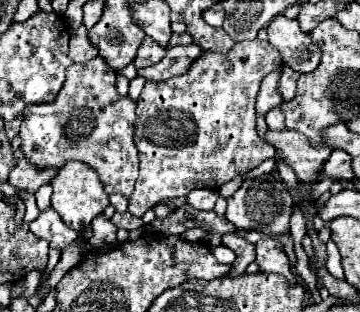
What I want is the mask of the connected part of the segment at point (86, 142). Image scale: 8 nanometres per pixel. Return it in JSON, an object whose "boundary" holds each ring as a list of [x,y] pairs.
{"boundary":[[[96,56],[92,60],[72,64],[66,68],[66,82],[58,92],[58,98],[48,104],[34,104],[28,106],[22,114],[20,126],[20,150],[24,158],[36,166],[38,170],[62,170],[66,162],[78,160],[86,162],[96,170],[104,184],[106,194],[122,194],[130,198],[134,192],[134,182],[138,178],[138,150],[134,146],[134,118],[136,118],[136,102],[130,96],[120,96],[116,90],[116,72],[114,68],[102,58]]]}

